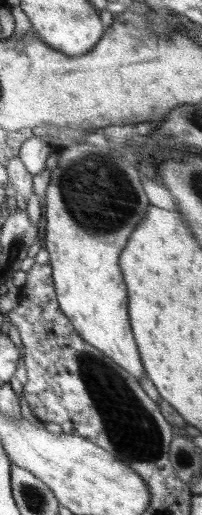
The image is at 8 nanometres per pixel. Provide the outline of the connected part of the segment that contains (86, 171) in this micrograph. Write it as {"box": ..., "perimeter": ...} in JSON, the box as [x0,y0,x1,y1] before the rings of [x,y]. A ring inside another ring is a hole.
{"box":[44,141,150,379],"perimeter":[[[86,141],[59,151],[44,199],[47,221],[44,243],[61,311],[84,341],[140,379],[144,367],[130,331],[128,293],[118,259],[150,203],[138,171],[132,165],[120,169],[114,155],[120,153],[113,148],[100,151]]]}

